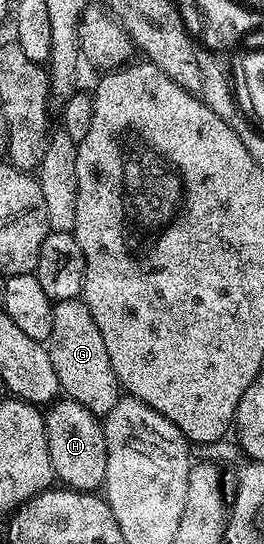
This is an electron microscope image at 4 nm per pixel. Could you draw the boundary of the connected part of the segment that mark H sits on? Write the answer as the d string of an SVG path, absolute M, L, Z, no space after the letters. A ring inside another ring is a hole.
M67 396L51 403L44 414L44 427L50 448L52 473L69 490L96 492L105 485L107 470L106 436L97 415Z

